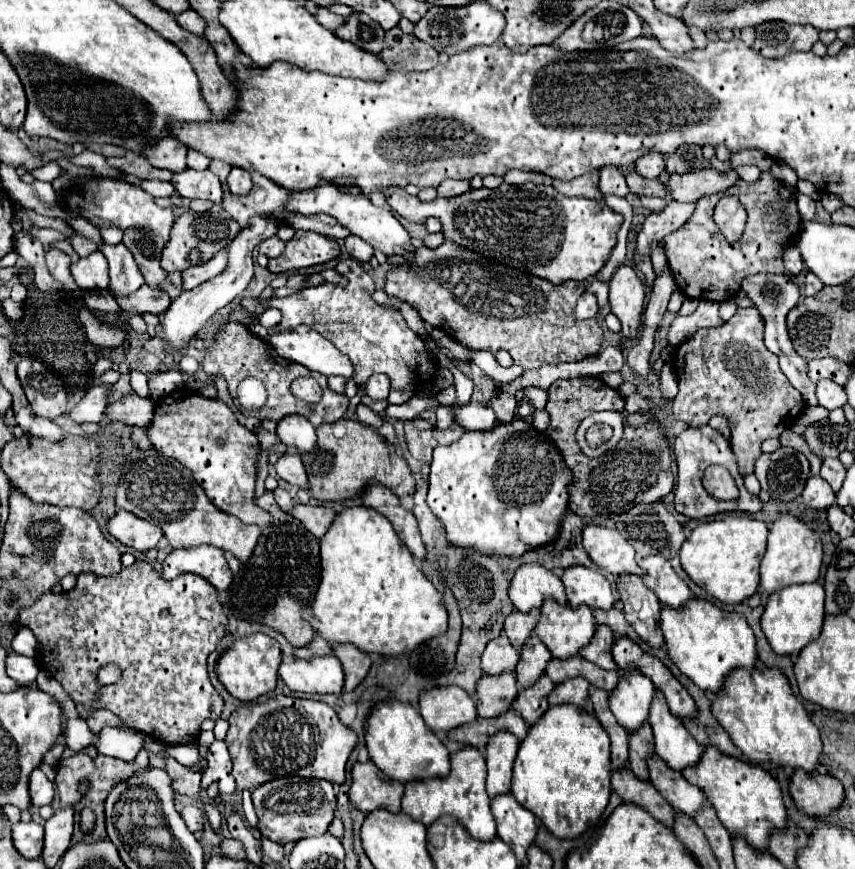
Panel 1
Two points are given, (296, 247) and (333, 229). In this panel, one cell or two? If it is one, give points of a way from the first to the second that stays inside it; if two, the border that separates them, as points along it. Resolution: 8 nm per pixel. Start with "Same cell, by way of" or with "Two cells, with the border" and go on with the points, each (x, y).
Two cells, with the border (296, 230), (315, 231), (316, 233), (321, 233), (326, 237), (334, 238), (337, 240)

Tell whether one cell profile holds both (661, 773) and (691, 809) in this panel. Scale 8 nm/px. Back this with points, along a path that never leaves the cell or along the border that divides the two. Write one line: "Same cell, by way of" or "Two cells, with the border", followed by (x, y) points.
Same cell, by way of (677, 789)

